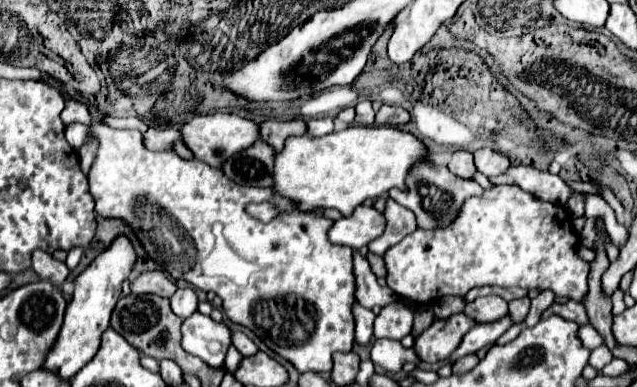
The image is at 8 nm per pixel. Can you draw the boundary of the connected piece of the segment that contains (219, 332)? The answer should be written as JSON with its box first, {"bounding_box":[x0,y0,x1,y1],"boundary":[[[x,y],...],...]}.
{"bounding_box":[181,312,231,368],"boundary":[[[199,312],[191,314],[181,324],[181,348],[187,354],[201,358],[211,368],[221,368],[227,348],[231,346],[231,332],[223,322],[213,322]]]}

